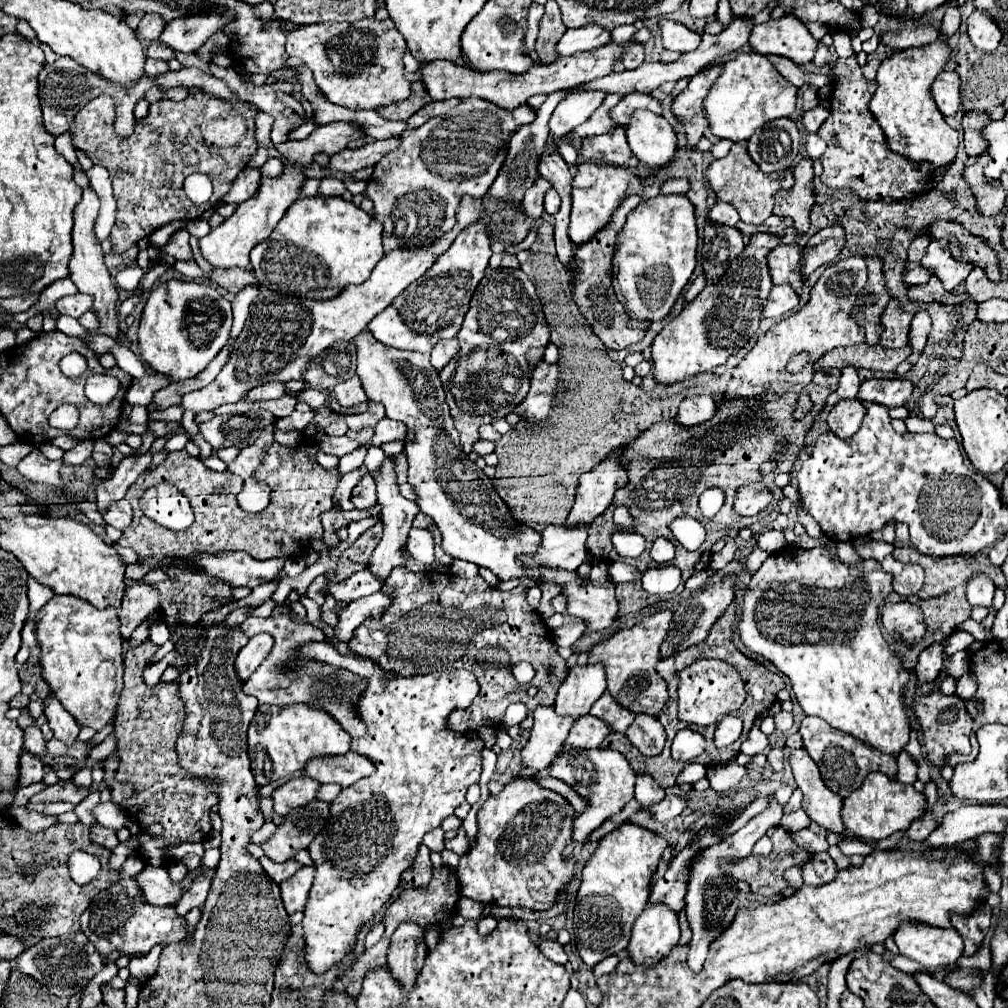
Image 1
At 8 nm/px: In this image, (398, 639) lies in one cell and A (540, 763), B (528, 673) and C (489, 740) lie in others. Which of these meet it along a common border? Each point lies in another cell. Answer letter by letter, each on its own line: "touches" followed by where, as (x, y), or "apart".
A: touches (542, 705)
B: touches (514, 676)
C: touches (487, 726)

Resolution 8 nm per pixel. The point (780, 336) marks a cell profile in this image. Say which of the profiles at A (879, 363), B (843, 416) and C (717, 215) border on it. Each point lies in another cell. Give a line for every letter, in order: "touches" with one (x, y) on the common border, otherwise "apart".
A: touches (832, 350)
B: apart
C: apart

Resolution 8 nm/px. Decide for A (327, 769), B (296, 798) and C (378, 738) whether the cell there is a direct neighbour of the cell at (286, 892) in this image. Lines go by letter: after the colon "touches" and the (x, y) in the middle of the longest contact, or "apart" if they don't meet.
A: apart
B: apart
C: touches (310, 888)

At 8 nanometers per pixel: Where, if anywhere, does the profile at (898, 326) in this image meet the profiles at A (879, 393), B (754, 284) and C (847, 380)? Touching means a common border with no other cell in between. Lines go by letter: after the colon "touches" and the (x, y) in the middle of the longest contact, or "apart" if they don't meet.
A: apart
B: apart
C: apart

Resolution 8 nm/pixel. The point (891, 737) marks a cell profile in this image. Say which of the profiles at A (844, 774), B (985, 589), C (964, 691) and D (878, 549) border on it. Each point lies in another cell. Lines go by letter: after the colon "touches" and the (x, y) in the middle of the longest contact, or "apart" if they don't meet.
A: touches (851, 735)
B: apart
C: apart
D: touches (871, 559)

